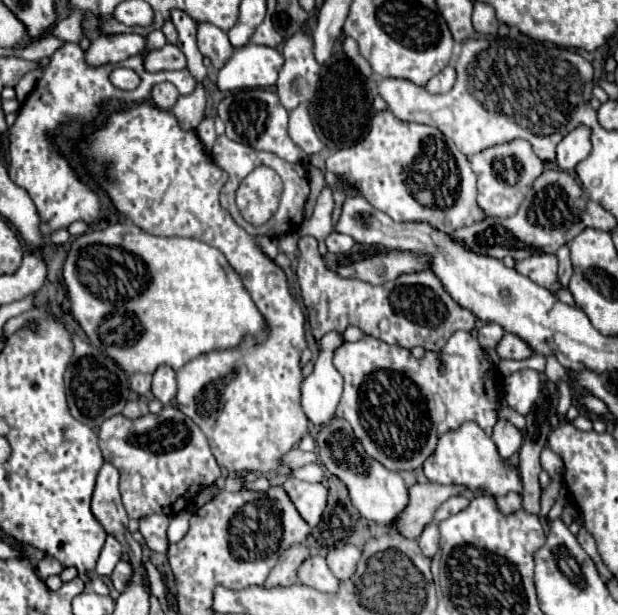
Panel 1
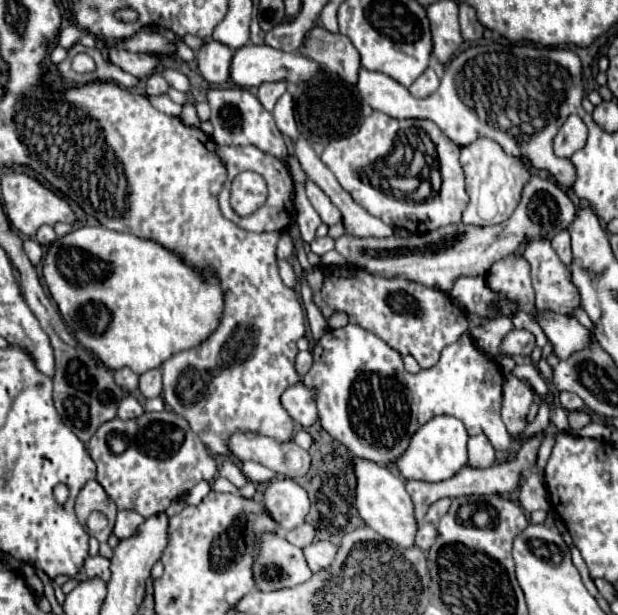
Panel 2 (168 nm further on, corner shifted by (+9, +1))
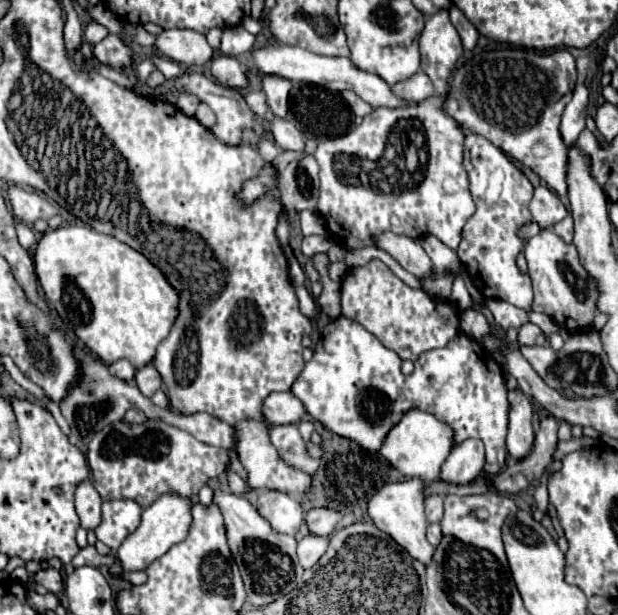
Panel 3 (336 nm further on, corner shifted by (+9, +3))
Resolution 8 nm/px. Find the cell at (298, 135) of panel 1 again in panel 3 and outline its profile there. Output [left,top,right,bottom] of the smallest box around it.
[263,75,291,117]

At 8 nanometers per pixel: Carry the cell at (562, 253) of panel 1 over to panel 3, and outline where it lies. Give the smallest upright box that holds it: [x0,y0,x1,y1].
[553,215,573,243]

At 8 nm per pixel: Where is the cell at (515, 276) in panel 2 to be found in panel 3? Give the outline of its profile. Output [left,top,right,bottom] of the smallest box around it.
[457,133,533,311]

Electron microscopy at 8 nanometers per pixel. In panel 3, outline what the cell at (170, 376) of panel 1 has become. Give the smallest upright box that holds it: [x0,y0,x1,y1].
[135,365,161,397]

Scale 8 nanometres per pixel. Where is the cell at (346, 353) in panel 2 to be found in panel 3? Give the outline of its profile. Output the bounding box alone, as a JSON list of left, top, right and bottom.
[291,317,507,475]

